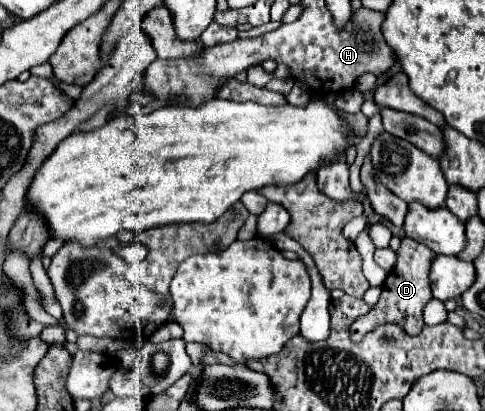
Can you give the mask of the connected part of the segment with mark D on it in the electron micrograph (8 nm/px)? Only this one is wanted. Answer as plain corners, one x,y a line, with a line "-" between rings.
403,238
401,248
397,252
397,264
395,268
389,272
385,284
383,284
383,292
381,292
381,300
373,306
371,312
367,312
365,316
359,316
359,320
355,320
355,324
351,326
351,336
353,340
361,340
361,336
369,330
373,330
377,324
383,322
397,322
401,324
407,334
419,334
423,324
423,306
431,300
431,286
429,286
429,264
433,260
433,252
411,240
411,238

